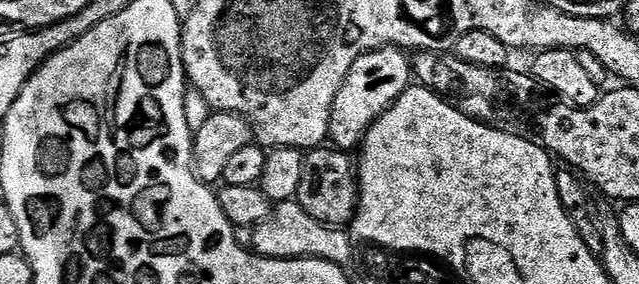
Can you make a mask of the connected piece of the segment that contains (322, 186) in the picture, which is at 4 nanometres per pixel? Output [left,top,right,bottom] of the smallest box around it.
[294,147,358,227]

